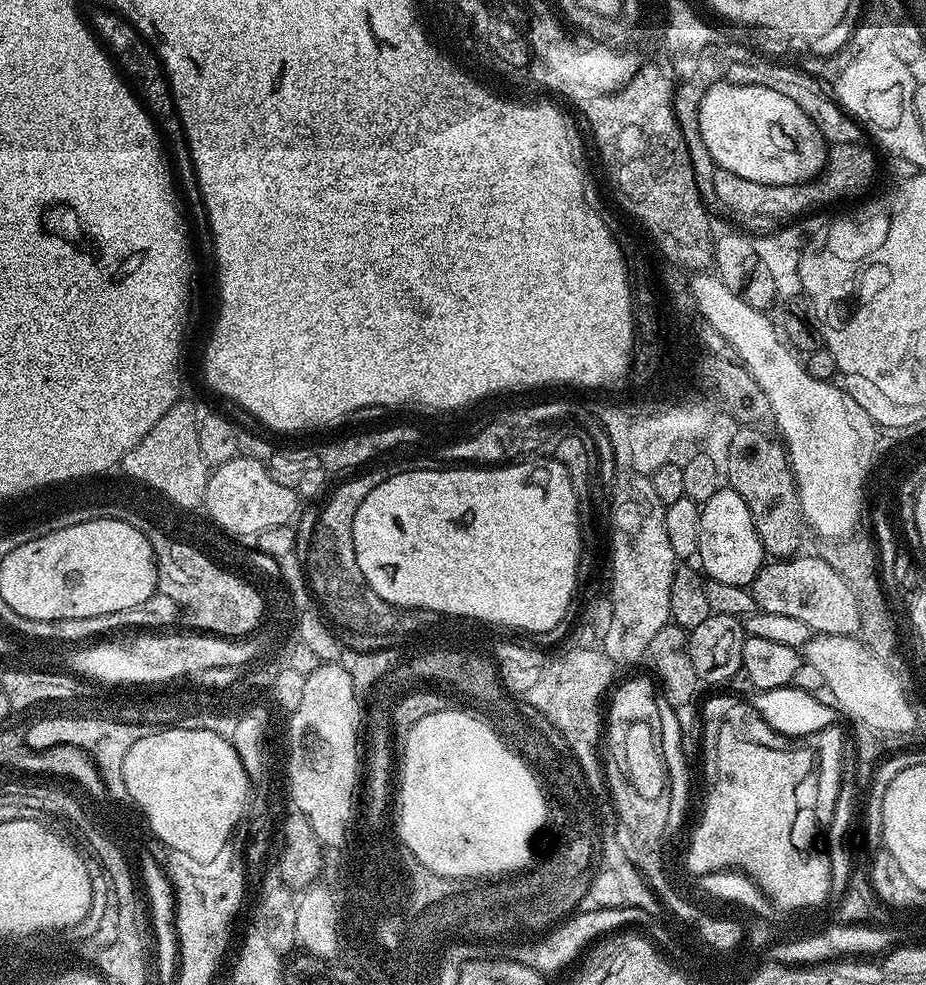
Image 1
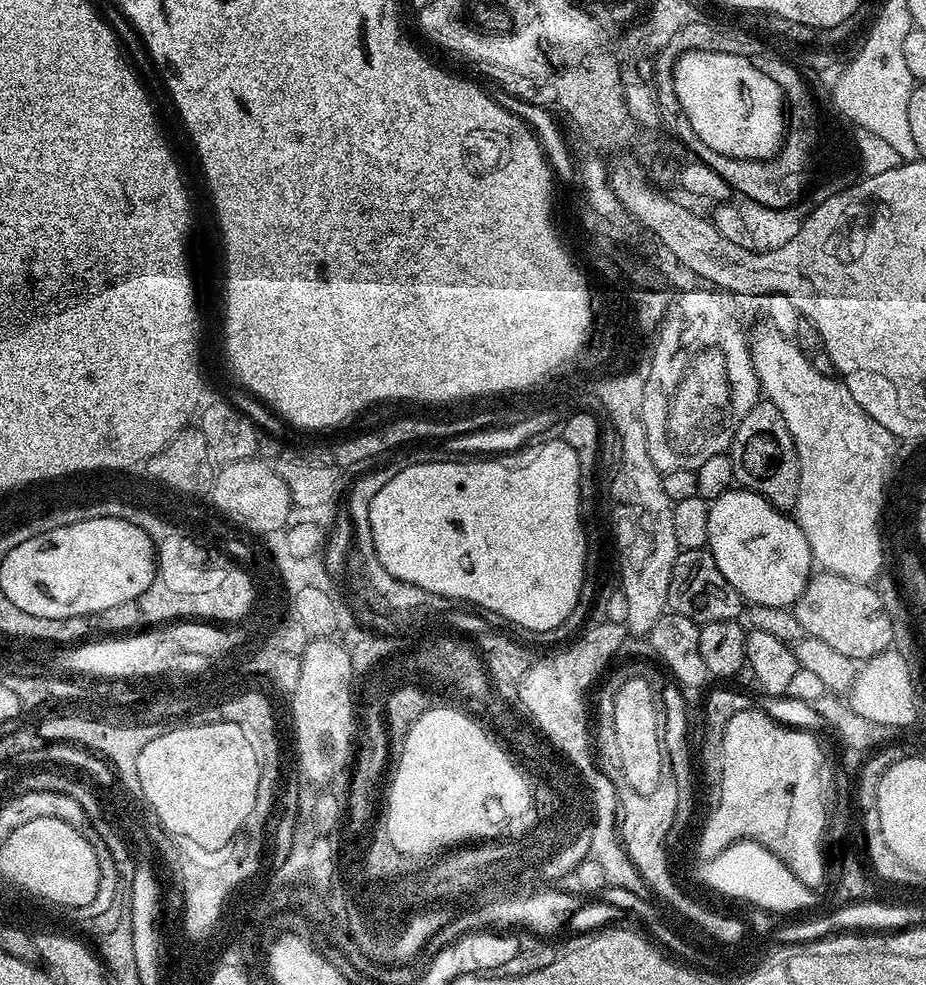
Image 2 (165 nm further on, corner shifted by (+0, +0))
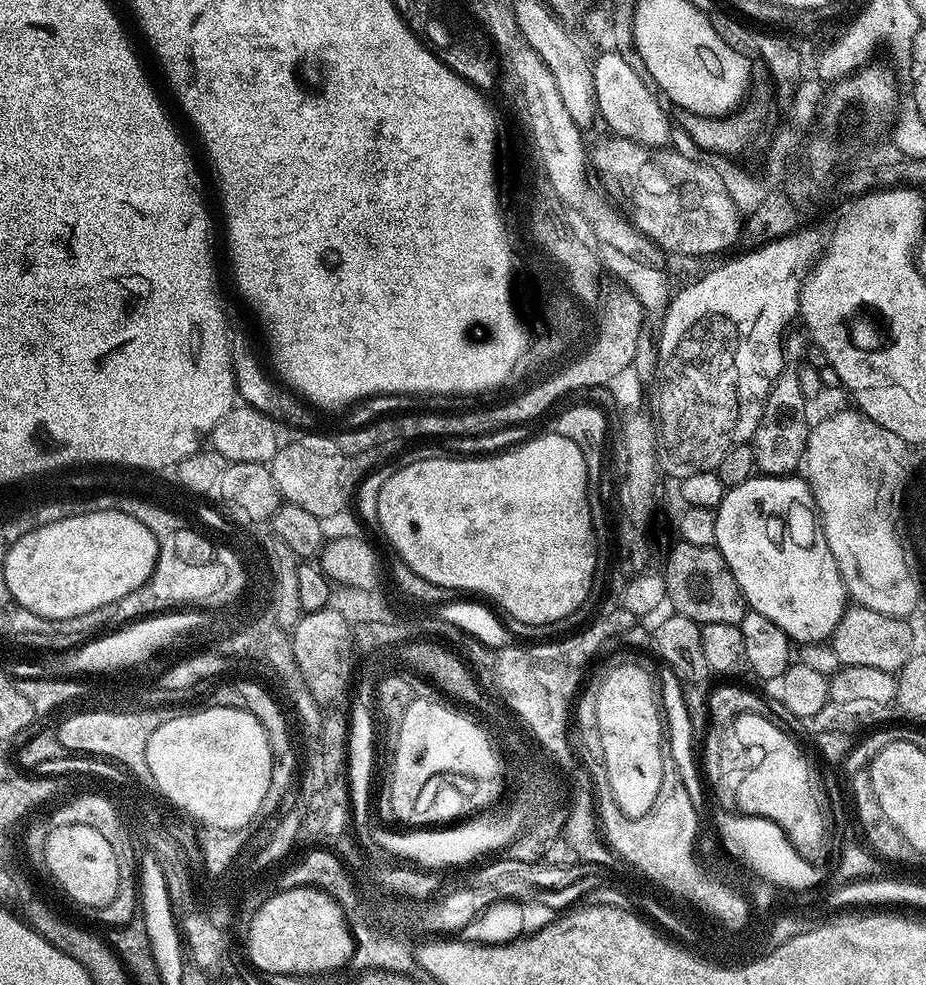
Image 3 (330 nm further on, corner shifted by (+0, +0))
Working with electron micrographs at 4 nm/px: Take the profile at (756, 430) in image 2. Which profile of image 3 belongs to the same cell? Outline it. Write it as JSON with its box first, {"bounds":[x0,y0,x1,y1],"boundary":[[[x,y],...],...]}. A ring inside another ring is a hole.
{"bounds":[750,371,810,476],"boundary":[[[795,371],[782,372],[767,394],[762,417],[750,441],[759,473],[767,476],[787,476],[793,475],[801,467],[810,431],[806,408],[808,402],[802,396]]]}

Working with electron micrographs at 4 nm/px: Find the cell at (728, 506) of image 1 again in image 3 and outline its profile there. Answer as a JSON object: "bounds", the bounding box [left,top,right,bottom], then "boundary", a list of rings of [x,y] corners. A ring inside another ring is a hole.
{"bounds":[714,474,850,645],"boundary":[[[754,474],[746,482],[727,489],[722,502],[714,511],[716,513],[716,542],[714,547],[722,554],[722,558],[726,558],[726,566],[730,566],[734,578],[738,578],[738,586],[744,595],[745,605],[751,611],[770,618],[770,622],[774,622],[774,626],[782,626],[782,630],[788,635],[789,640],[797,645],[819,644],[827,641],[835,630],[837,622],[844,616],[844,609],[849,603],[850,597],[847,590],[844,589],[844,579],[838,570],[838,562],[834,558],[834,554],[830,554],[830,546],[824,537],[824,529],[820,527],[820,518],[816,511],[816,499],[812,497],[812,491],[808,489],[808,481],[796,474],[787,476]]]}

